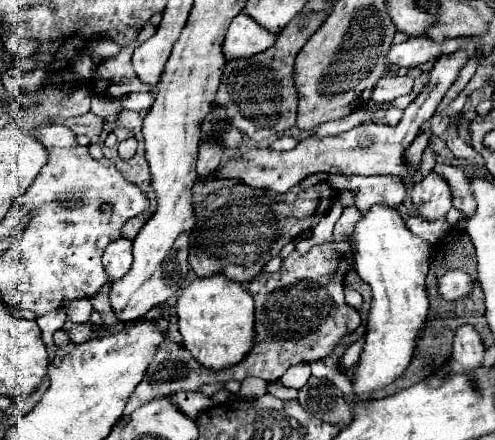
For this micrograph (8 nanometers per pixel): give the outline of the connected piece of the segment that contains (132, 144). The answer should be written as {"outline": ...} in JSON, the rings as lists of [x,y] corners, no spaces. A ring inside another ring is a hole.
{"outline":[[[129,137],[129,139],[125,139],[125,141],[119,143],[119,155],[121,155],[123,159],[133,157],[133,155],[135,155],[135,149],[137,149],[137,141],[135,141],[135,137]]]}

